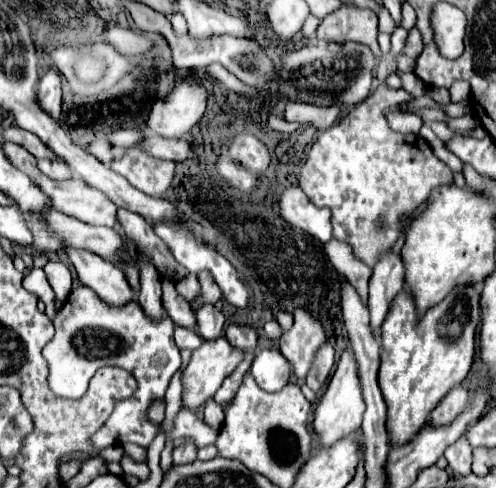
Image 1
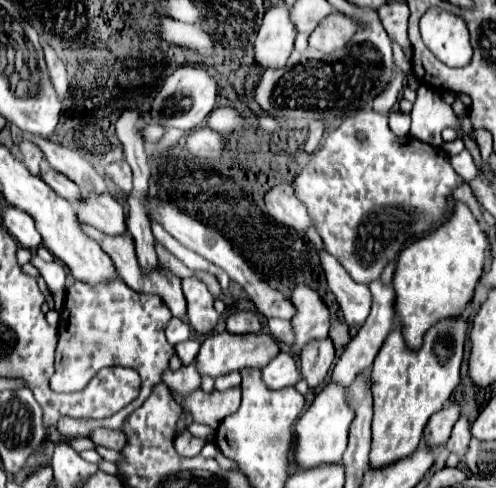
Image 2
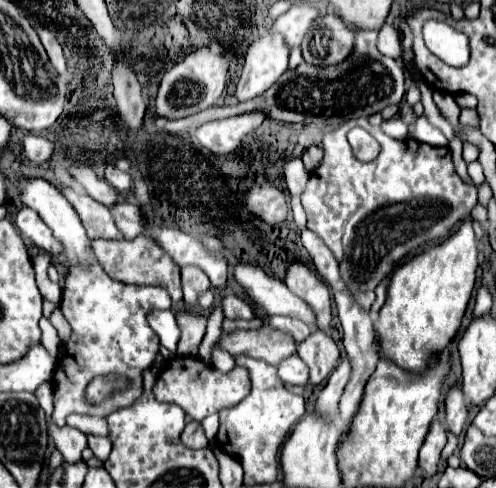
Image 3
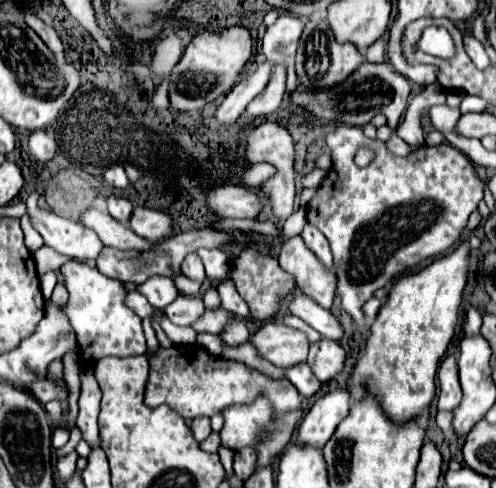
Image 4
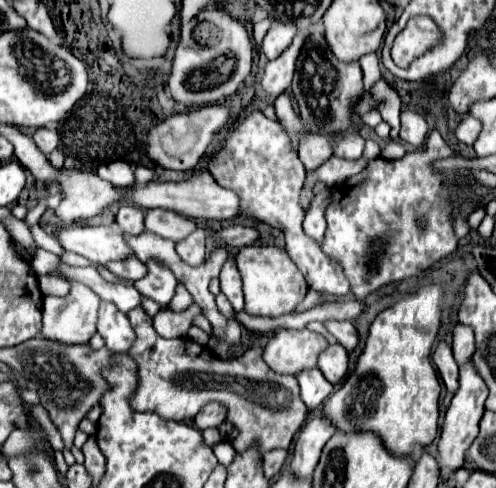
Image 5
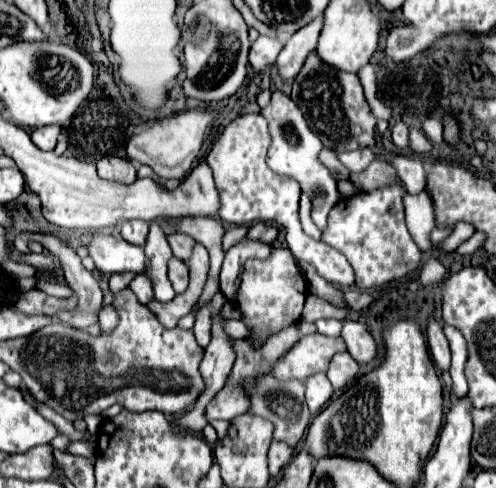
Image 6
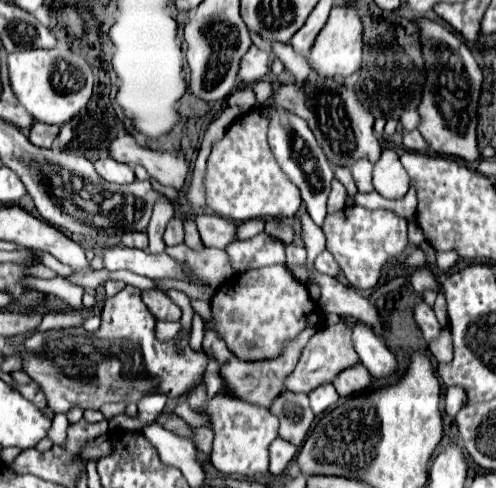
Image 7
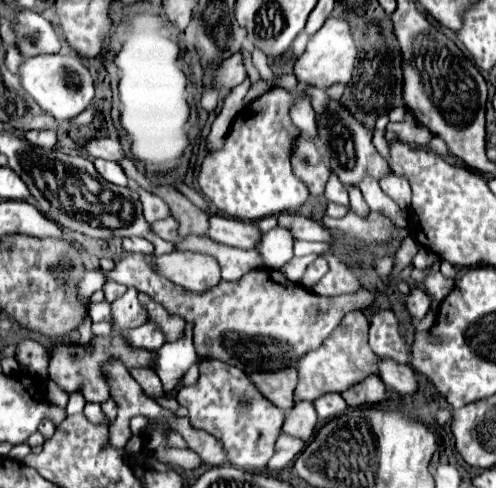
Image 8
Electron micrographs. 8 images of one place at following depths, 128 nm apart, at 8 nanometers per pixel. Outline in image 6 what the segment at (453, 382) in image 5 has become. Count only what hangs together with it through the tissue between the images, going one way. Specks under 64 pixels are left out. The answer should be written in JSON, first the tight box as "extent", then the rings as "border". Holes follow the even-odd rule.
{"extent":[428,320,450,372],"border":[[[430,320],[430,324],[428,324],[428,346],[430,346],[430,354],[432,354],[432,360],[434,360],[436,368],[440,372],[448,372],[450,370],[448,340],[442,332],[442,326],[434,320]]]}

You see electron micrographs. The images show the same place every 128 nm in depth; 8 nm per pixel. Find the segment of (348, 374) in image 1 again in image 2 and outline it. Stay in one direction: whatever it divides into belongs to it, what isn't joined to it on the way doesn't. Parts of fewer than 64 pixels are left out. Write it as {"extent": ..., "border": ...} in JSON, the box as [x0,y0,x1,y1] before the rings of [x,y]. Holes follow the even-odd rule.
{"extent":[294,382,354,468],"border":[[[330,382],[314,398],[310,408],[300,416],[296,424],[294,458],[300,464],[300,468],[312,468],[314,464],[342,460],[342,454],[348,444],[348,430],[352,422],[354,422],[354,408],[348,404],[348,388],[338,382]]]}

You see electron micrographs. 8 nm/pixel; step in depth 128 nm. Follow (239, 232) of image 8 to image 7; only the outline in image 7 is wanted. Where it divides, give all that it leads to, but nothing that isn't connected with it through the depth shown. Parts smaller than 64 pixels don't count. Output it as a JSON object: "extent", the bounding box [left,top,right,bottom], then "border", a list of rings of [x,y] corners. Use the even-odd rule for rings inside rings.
{"extent":[194,214,236,250],"border":[[[202,214],[194,218],[202,244],[208,248],[218,248],[224,250],[228,242],[234,240],[236,234],[236,224],[222,218],[222,216],[214,216],[214,214]]]}

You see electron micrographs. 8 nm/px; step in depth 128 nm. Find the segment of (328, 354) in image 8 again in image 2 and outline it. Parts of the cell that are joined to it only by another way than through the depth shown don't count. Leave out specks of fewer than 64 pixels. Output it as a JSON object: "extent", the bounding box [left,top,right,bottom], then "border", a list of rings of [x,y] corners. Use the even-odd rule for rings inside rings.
{"extent":[196,332,280,378],"border":[[[218,332],[208,336],[202,342],[202,348],[196,356],[196,370],[200,376],[210,376],[210,378],[218,378],[224,374],[230,374],[234,370],[244,370],[244,368],[262,368],[268,360],[272,360],[272,356],[276,356],[276,352],[280,350],[280,346],[276,344],[276,340],[272,340],[272,336],[268,334],[256,334],[256,336],[232,336],[230,332]]]}

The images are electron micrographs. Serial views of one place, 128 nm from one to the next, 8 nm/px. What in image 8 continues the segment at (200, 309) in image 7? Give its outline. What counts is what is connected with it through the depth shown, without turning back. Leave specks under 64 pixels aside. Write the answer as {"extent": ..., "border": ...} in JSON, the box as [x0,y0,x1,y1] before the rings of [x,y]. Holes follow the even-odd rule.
{"extent":[88,300,112,322],"border":[[[102,300],[102,302],[90,302],[88,304],[88,314],[90,314],[92,322],[102,322],[102,320],[112,322],[112,318],[110,318],[110,304],[106,300]]]}

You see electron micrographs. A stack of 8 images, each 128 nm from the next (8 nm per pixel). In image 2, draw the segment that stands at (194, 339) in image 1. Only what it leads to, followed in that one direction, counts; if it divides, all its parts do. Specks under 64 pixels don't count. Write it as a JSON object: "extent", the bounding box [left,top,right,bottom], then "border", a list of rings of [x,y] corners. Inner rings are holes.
{"extent":[166,318,190,344],"border":[[[172,318],[168,322],[168,328],[166,328],[166,336],[170,340],[170,344],[178,344],[178,342],[184,342],[190,338],[190,326],[180,320],[180,318]]]}

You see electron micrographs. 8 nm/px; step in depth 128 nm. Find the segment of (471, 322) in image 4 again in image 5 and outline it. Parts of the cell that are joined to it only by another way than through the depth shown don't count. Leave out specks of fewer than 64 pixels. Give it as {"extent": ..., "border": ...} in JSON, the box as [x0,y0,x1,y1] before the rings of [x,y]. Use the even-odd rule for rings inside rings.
{"extent":[452,324,474,364],"border":[[[458,324],[454,328],[454,342],[452,342],[452,350],[456,356],[458,364],[464,364],[464,360],[468,360],[474,354],[474,328],[472,326],[464,326]]]}

